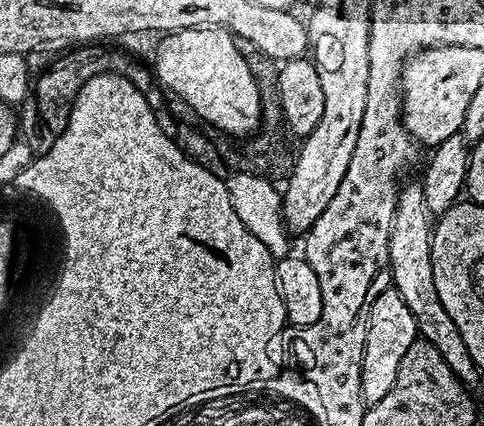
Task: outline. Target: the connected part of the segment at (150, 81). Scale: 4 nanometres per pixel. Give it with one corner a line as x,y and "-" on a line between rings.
85,43
73,48
67,54
69,57
65,61
50,66
48,73
42,74
37,81
35,78
34,100
42,119
46,119
46,127
50,127
59,135
68,126
68,114
72,111
73,99
95,73
120,73
126,79
130,79
130,83
134,83
134,87
138,87
138,91
142,91
146,103
150,103
150,111
154,111
154,115
158,119
158,127
162,127
162,131
166,131
166,135
175,138
178,121
177,118
172,118
172,109
168,106
169,94
157,81
155,72
147,64
129,56
123,49
116,47
112,50
107,49
108,47
104,43

